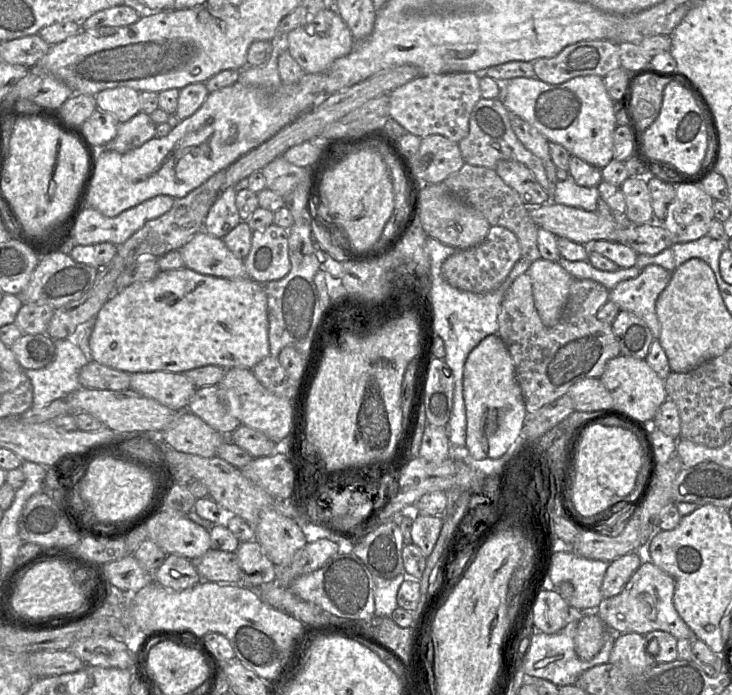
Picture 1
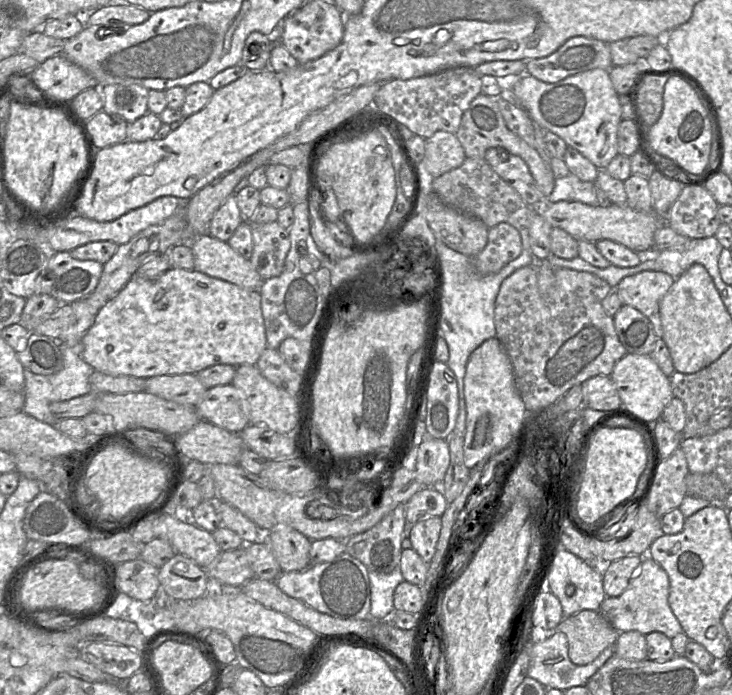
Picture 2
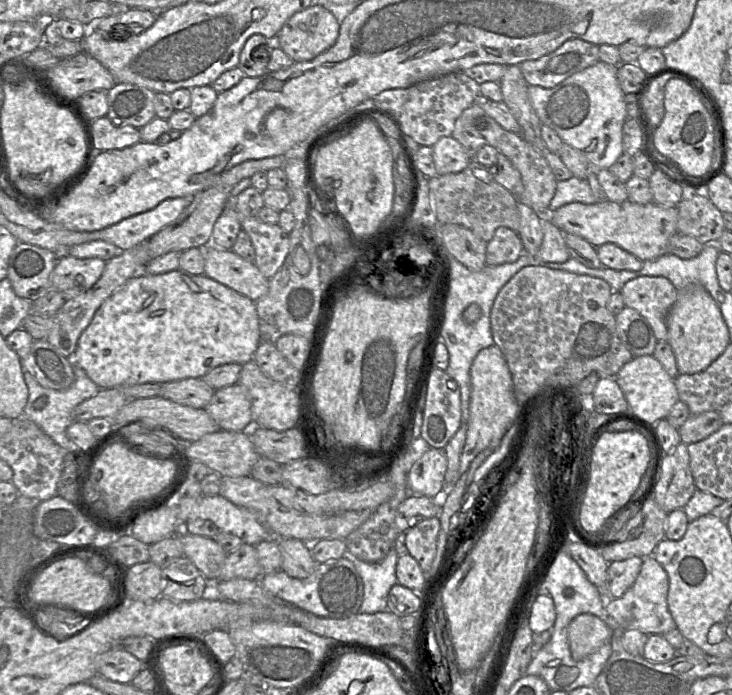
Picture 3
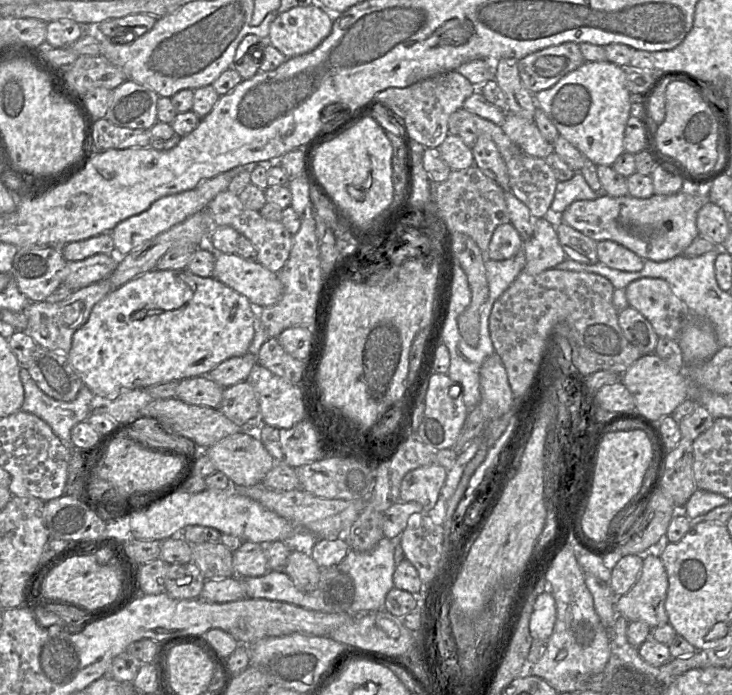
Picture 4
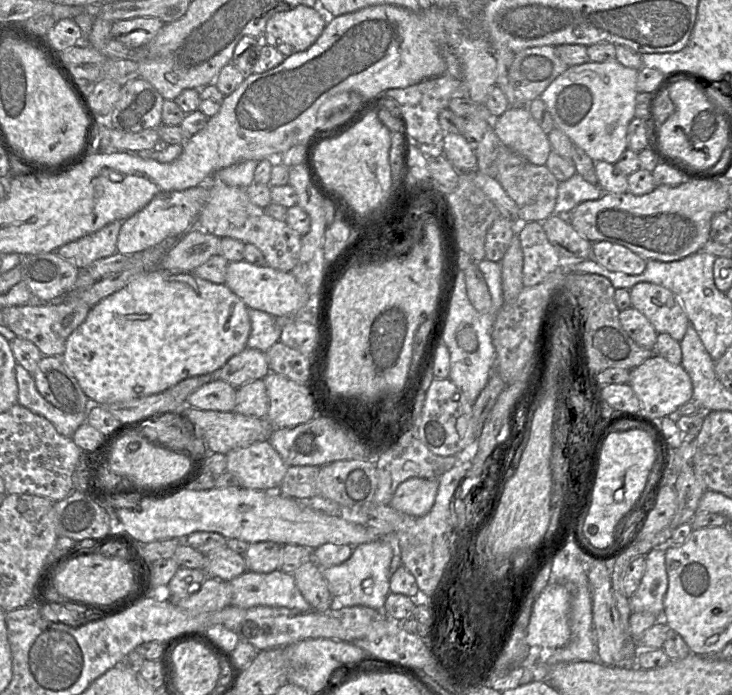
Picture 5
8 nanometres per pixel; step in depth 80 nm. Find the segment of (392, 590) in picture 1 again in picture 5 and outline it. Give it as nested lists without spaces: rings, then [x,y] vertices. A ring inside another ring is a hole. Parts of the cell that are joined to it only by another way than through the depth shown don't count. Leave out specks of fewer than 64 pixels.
[[[380,538],[354,546],[352,555],[342,564],[322,568],[334,604],[341,607],[365,606],[383,611],[384,603],[390,593],[389,567],[392,558],[393,542],[389,538]]]

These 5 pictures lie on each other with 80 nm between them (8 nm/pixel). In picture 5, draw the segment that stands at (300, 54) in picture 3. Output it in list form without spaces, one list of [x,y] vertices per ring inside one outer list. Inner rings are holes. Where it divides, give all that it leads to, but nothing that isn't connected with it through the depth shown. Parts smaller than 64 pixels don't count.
[[[298,5],[275,13],[266,24],[261,41],[286,57],[307,50],[320,37],[326,23],[313,7]]]

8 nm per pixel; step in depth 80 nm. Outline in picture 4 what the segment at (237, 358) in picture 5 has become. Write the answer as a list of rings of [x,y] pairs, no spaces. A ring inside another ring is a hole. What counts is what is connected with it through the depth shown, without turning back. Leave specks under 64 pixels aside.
[[[251,353],[243,356],[232,357],[207,374],[207,377],[222,388],[228,388],[248,379],[252,368],[257,363],[257,358]]]

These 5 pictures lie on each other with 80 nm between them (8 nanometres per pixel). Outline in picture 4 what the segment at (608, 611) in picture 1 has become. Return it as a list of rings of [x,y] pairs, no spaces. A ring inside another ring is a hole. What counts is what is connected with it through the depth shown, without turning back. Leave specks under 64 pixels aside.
[[[665,539],[661,546],[657,546],[655,549],[643,554],[643,566],[636,583],[625,595],[616,598],[615,607],[617,615],[624,617],[628,623],[642,621],[647,623],[651,629],[668,623],[668,616],[665,610],[668,578],[660,558],[664,547],[668,543],[668,540]]]

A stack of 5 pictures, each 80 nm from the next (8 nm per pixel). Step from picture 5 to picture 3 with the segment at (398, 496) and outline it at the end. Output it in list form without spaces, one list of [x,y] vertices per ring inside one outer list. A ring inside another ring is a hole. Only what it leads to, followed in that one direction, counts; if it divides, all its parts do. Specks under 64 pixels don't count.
[[[428,449],[407,474],[408,495],[420,494],[433,498],[443,488],[446,469],[444,449]]]

